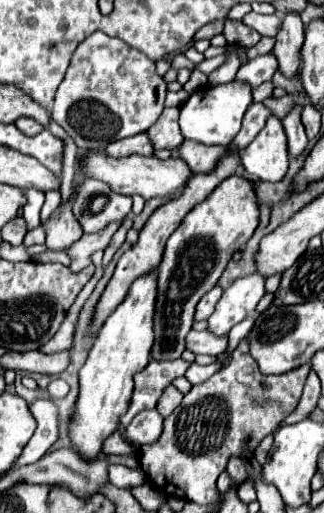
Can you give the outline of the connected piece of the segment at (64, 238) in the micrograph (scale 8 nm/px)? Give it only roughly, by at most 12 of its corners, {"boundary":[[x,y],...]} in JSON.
{"boundary":[[70,205],[46,221],[46,247],[68,251],[82,237]]}

